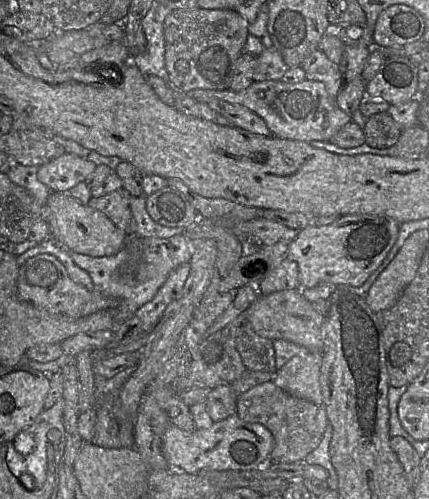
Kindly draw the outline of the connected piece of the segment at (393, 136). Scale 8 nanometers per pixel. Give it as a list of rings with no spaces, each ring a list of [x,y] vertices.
[[[389,111],[376,113],[368,118],[364,127],[365,142],[373,148],[390,148],[397,143],[404,130]]]

